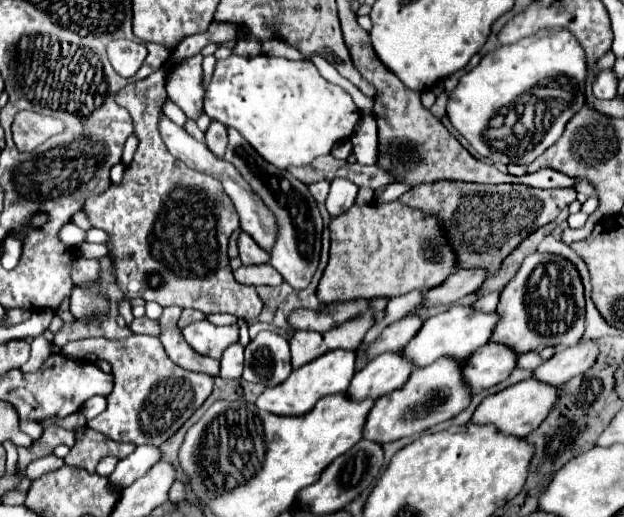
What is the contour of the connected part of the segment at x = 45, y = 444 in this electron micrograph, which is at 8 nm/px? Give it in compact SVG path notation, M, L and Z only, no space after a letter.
M49 426L43 430L43 436L39 442L33 442L33 446L29 446L29 448L19 448L19 460L17 460L19 476L25 474L25 468L29 462L51 454L51 450L59 444L65 444L71 448L75 444L75 432L67 432L59 426Z

